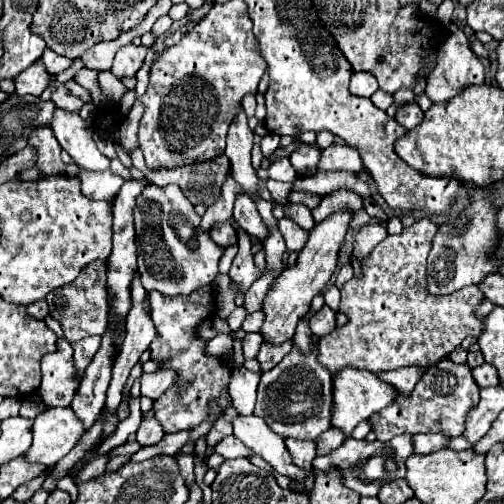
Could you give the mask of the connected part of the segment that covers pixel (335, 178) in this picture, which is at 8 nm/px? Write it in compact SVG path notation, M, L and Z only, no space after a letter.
M318 171L315 176L297 178L293 182L293 190L303 190L311 194L325 196L333 191L345 189L351 190L367 198L371 196L369 185L361 182L353 173L343 171Z

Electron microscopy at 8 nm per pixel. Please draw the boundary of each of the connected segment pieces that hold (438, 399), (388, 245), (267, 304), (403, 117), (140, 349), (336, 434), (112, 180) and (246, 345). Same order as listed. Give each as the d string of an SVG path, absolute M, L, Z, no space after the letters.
M443 360L431 368L415 386L411 396L397 394L395 402L375 412L369 420L377 440L387 442L399 434L419 434L419 432L439 432L447 438L461 436L465 430L465 418L471 406L479 402L479 388L473 380L469 364L455 364L453 360Z
M419 218L397 236L387 236L363 260L363 276L349 280L341 288L339 312L349 320L345 326L319 338L317 360L331 374L341 368L361 368L369 372L389 372L403 366L425 366L451 354L465 336L479 336L483 320L475 316L475 306L485 298L479 288L467 286L453 294L431 296L427 292L425 262L431 250L437 224Z
M339 210L329 214L323 222L315 224L315 228L309 232L309 240L305 248L299 252L297 262L291 268L285 268L283 274L275 280L275 284L269 288L265 302L263 302L263 312L265 312L265 322L261 326L261 334L267 342L281 344L285 340L291 340L295 334L297 322L305 316L309 310L311 300L323 292L325 284L329 282L331 274L337 268L337 256L341 250L341 244L349 232L353 212L351 210Z
M415 102L403 104L403 106L397 110L395 118L397 118L397 122L399 122L405 130L413 130L413 128L423 120L423 110L421 110Z
M135 272L135 276L133 276L133 286L131 286L131 310L129 310L129 314L127 314L127 322L125 322L125 332L127 332L127 334L125 334L121 352L119 352L115 364L113 364L113 378L111 378L109 392L107 392L107 402L105 402L107 422L105 422L105 426L103 426L103 436L109 436L109 434L117 428L119 420L117 420L117 416L115 416L115 410L117 410L117 406L119 406L119 402L121 402L121 390L123 390L123 384L125 384L125 380L127 380L131 368L137 364L139 356L149 348L149 344L153 342L153 338L155 338L155 334L157 334L155 328L153 328L153 320L151 320L149 312L145 310L145 298L147 298L147 290L145 290L143 284L141 284L141 274Z
M331 428L329 432L325 432L319 440L317 440L317 452L319 454L329 454L331 450L335 450L337 446L341 446L343 442L343 434L337 428Z
M79 170L77 178L81 180L81 192L87 198L93 198L93 200L111 200L111 198L115 198L121 184L123 184L123 178L113 174L111 170L105 170L105 172Z
M251 334L245 336L245 338L243 338L243 354L245 354L245 358L247 358L247 360L253 360L253 358L257 356L261 344L263 344L263 338L251 336Z

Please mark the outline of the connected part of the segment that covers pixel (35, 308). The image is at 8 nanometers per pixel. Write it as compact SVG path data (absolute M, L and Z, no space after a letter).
M39 300L39 302L33 302L33 304L27 304L25 306L27 308L27 312L33 316L33 318L39 318L39 320L43 320L45 316L47 316L47 302L43 302L43 300Z

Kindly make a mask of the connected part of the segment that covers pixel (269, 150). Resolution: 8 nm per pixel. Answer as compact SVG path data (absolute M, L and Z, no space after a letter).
M275 134L265 135L261 142L260 147L264 157L269 157L280 146L280 136Z

